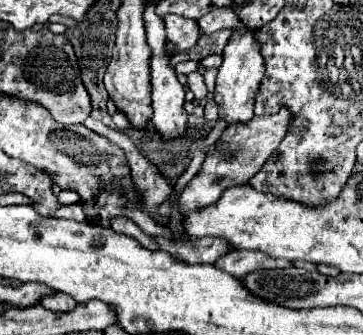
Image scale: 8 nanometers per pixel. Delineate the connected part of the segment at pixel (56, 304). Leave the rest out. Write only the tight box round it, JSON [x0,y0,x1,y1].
[40,293,76,313]

